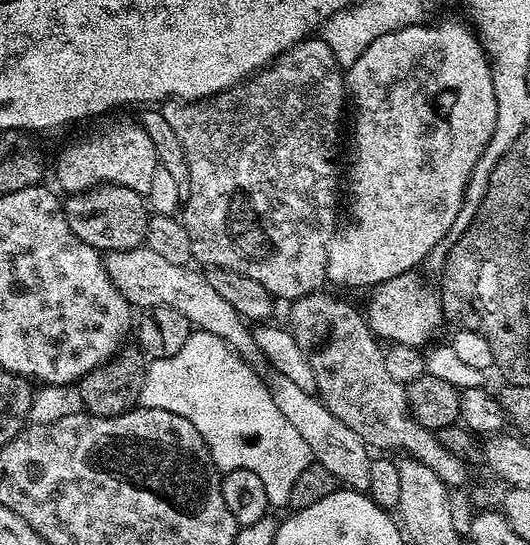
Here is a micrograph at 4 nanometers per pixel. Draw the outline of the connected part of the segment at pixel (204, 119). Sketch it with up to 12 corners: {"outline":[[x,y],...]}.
{"outline":[[302,39],[162,118],[207,267],[323,289],[344,70]]}

